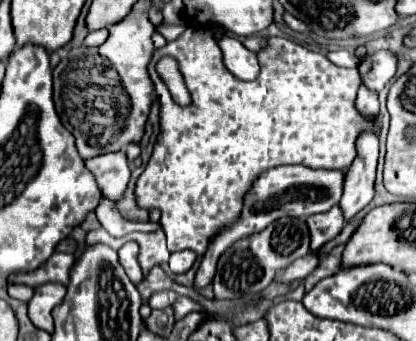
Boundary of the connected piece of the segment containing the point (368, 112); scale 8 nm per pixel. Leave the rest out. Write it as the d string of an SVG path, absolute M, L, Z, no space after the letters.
M364 84L358 90L358 98L356 98L356 108L360 112L364 112L364 116L376 116L378 110L378 94L372 92L370 88L364 88Z

